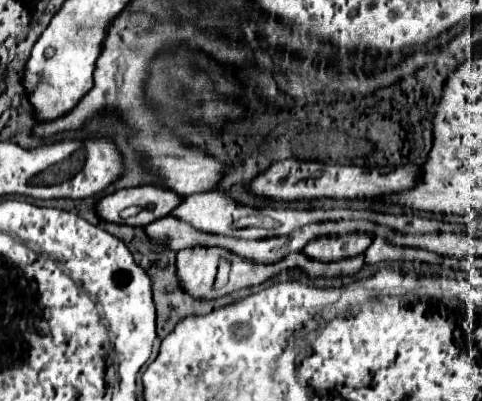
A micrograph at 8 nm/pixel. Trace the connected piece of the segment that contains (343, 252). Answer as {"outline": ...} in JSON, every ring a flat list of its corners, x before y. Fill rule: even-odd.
{"outline":[[352,233,344,237,320,237,304,247,306,257,314,261,342,261,344,257,356,257,368,249,372,237,366,233]]}

